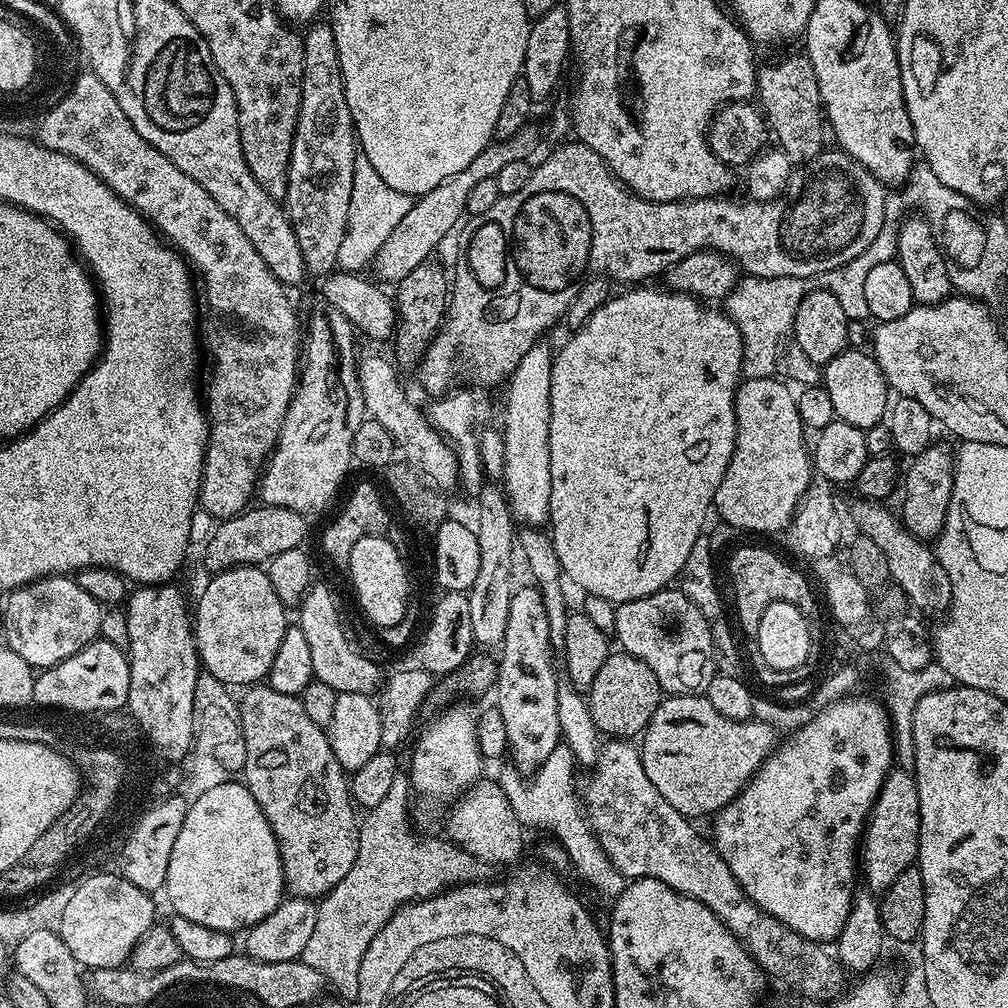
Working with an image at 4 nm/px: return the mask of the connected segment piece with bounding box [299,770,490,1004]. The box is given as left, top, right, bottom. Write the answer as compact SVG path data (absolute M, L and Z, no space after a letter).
M398 770L382 802L367 809L368 817L359 821L358 858L354 858L346 878L319 901L317 922L299 957L334 986L340 1000L350 1004L358 996L358 966L362 966L366 946L374 942L374 934L403 904L424 900L449 886L483 881L490 872L487 862L474 858L474 854L462 850L451 839L419 840L412 833L408 796L410 800L407 771Z

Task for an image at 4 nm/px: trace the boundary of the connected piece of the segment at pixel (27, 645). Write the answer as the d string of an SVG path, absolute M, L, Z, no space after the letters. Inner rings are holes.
M68 574L44 576L7 593L3 643L34 670L58 666L100 634L102 606Z

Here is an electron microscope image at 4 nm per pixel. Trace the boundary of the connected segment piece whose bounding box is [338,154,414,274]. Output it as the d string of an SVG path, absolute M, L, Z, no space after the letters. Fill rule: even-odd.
M362 154L357 155L354 162L354 186L350 190L350 212L348 229L342 238L342 246L338 249L338 265L345 272L363 273L371 265L376 251L390 238L390 230L398 226L402 218L406 218L406 210L413 206L413 197L394 190L394 186L386 186L378 170L370 166L370 162Z

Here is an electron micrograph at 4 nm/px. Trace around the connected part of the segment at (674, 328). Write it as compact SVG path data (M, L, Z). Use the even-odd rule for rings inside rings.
M632 286L632 287L629 287L629 288L632 288L632 289L630 289L630 290L629 290L629 292L624 292L624 293L622 293L622 294L621 294L621 296L620 296L620 293L619 293L619 294L616 294L616 295L613 295L613 297L612 297L612 299L611 299L611 300L607 300L607 301L606 301L606 302L605 302L605 304L603 304L603 306L602 306L602 307L600 307L600 308L599 308L599 309L598 309L598 310L594 310L594 314L590 314L590 318L589 318L589 319L588 319L588 320L587 320L587 322L585 322L585 323L584 323L584 324L583 324L583 326L581 326L581 327L580 327L580 328L577 328L577 329L575 329L575 331L573 331L573 332L572 332L572 333L571 333L571 335L572 335L572 337L570 337L570 338L569 338L569 340L568 340L568 341L566 341L566 342L565 342L565 344L564 344L564 345L562 345L562 346L561 346L561 348L558 348L558 351L557 351L557 352L556 352L556 353L555 353L555 355L553 355L553 357L552 357L552 373L551 373L551 374L550 374L550 514L549 514L549 515L548 515L548 524L549 524L549 525L550 525L550 537L551 537L551 540L552 540L552 542L553 542L553 548L554 548L554 550L555 550L555 551L556 551L556 552L557 552L557 556L558 556L558 562L559 562L559 563L560 563L560 566L561 566L561 570L562 570L562 572L563 572L563 575L564 575L564 576L565 576L565 577L567 577L567 579L568 579L568 580L569 580L569 581L570 581L570 579L572 579L572 580L573 580L573 582L574 582L574 583L576 583L576 584L577 584L577 586L578 586L578 587L580 587L580 588L581 588L581 590L582 590L582 591L581 591L581 593L584 593L584 594L590 594L590 595L597 595L597 596L598 596L598 598L604 598L604 599L608 599L608 600L609 600L609 602L610 602L610 603L612 603L612 604L614 604L614 605L618 605L618 604L625 604L625 603L626 603L626 602L634 602L634 601L635 601L635 600L637 600L637 599L638 599L638 598L646 598L646 597L647 597L647 596L649 596L649 595L650 595L650 594L654 594L654 593L655 593L655 592L661 592L661 590L662 590L662 589L664 589L664 588L666 588L666 587L669 587L669 585L671 585L671 584L672 584L672 583L673 583L673 581L675 581L675 580L676 580L676 579L677 579L677 577L679 577L679 574L680 574L680 571L682 571L682 570L683 570L683 569L684 569L684 567L685 567L685 566L686 566L686 558L690 558L690 550L694 550L694 542L695 542L695 541L696 541L696 539L698 539L698 538L699 538L699 536L700 536L700 535L701 535L701 534L702 534L702 529L703 529L703 528L700 528L700 527L702 527L702 526L703 526L703 524L704 524L704 519L706 519L706 518L707 518L707 516L708 516L708 512L709 512L709 516L710 516L710 513L711 513L711 512L712 512L712 511L713 511L713 508L714 508L714 501L715 501L715 498L716 498L716 491L717 491L717 490L718 490L718 486L719 486L719 485L720 485L720 483L721 483L721 482L722 482L722 478L723 478L723 477L724 477L724 475L725 475L725 474L726 474L726 466L730 466L730 458L731 458L731 457L732 457L732 455L733 455L733 454L734 454L734 446L735 446L735 445L736 445L736 390L737 390L737 387L738 387L738 385L739 385L739 383L740 383L740 381L741 381L741 379L742 379L742 373L741 373L741 368L742 368L742 366L743 366L743 338L742 338L742 334L741 334L741 333L740 333L740 332L739 332L739 326L738 326L738 325L736 325L736 323L735 323L735 321L733 321L733 320L732 320L732 319L731 319L731 317L729 317L729 316L728 316L728 313L727 313L727 312L725 312L725 311L724 311L724 310L721 310L721 309L720 309L720 308L719 308L719 307L716 307L716 306L709 306L709 305L708 305L708 304L707 304L707 303L705 303L705 301L703 301L703 300L701 300L701 299L699 299L699 298L697 298L697 297L694 297L694 296L688 296L688 295L686 295L686 293L684 293L684 292L673 292L673 291L671 291L671 290L669 290L669 289L668 289L668 288L667 288L667 287L664 287L664 286L661 286L661 288L644 288L644 287L648 287L648 286Z

